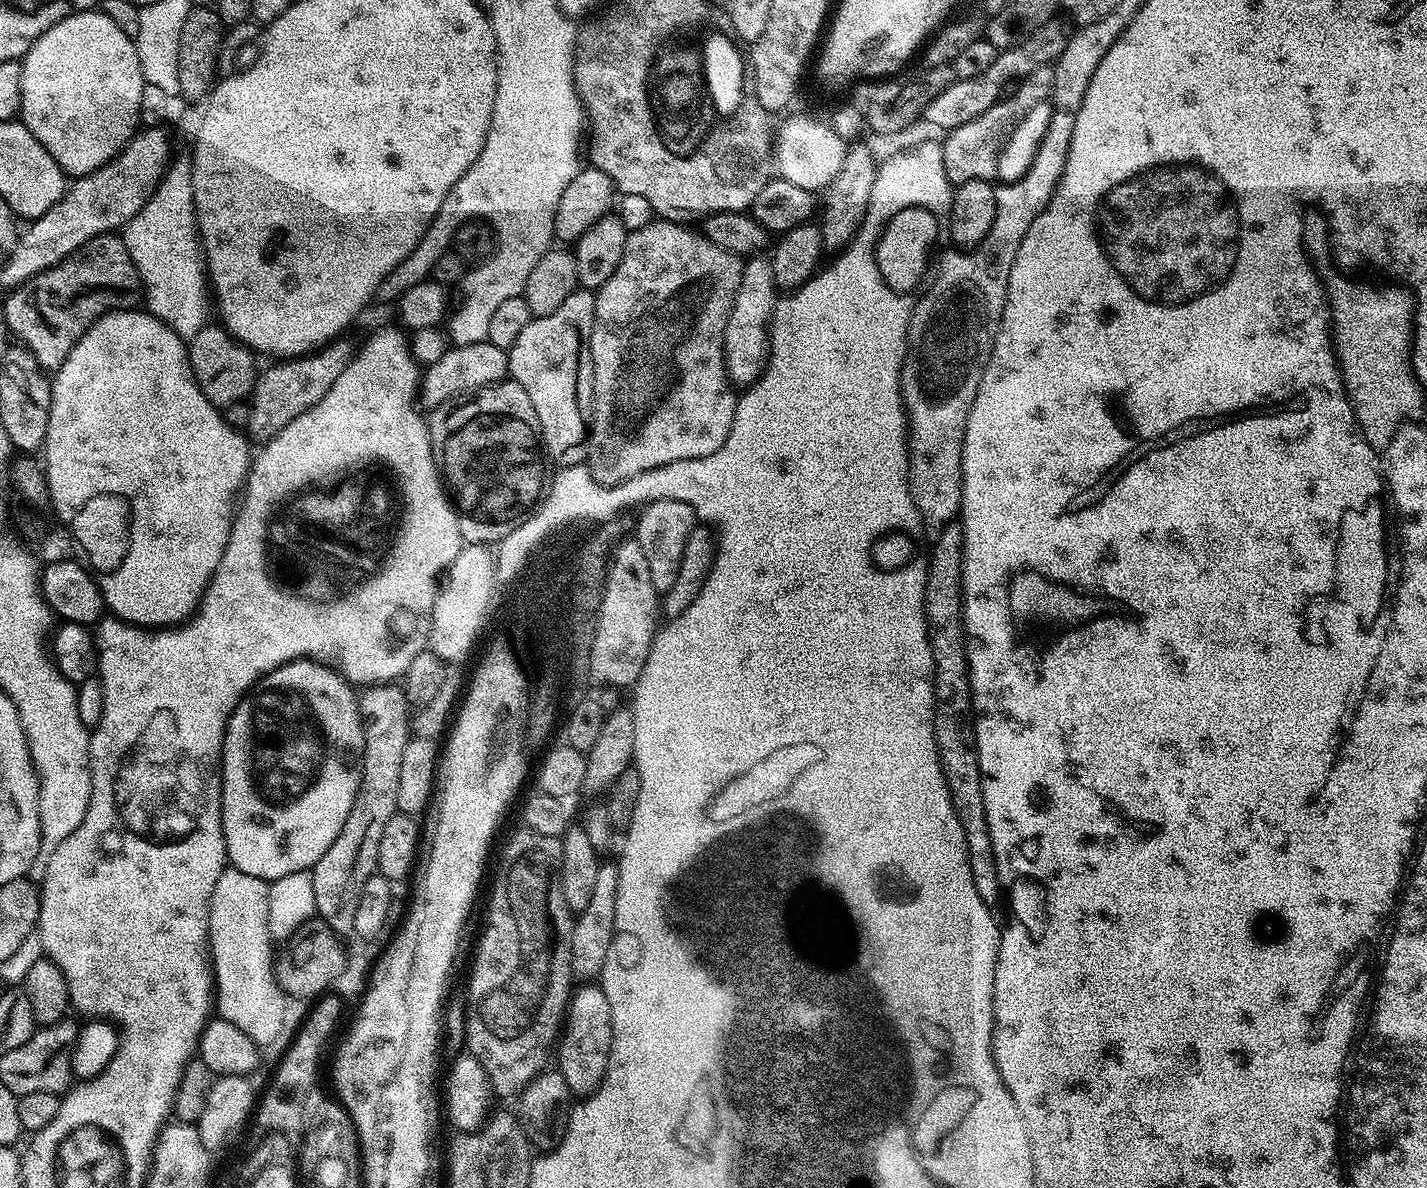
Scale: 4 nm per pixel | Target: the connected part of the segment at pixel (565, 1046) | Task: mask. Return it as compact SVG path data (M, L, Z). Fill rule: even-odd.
M599 983L585 984L588 984L585 988L577 987L569 999L568 1011L562 1025L562 1035L558 1040L558 1052L560 1048L558 1071L566 1080L566 1086L572 1094L578 1094L578 1092L587 1094L600 1085L612 1053L610 1002L606 1002L606 994Z

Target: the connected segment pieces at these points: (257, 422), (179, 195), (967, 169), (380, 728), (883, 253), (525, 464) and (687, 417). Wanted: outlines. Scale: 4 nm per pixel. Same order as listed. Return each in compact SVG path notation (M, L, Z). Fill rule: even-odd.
M337 338L305 355L291 358L280 358L268 369L261 371L256 378L256 385L252 388L250 403L250 418L246 425L246 432L253 441L267 442L278 430L290 426L294 418L306 414L310 406L322 402L326 398L326 390L334 386L338 374L350 366L354 350L348 338Z
M188 154L178 156L165 168L163 179L146 206L142 206L142 210L124 225L122 235L140 275L147 311L187 342L209 323L210 277L196 226L192 157Z
M1047 64L1038 66L1034 74L1024 77L1001 99L1000 103L990 106L986 114L978 114L971 122L951 129L942 140L944 165L948 181L952 185L965 184L971 180L992 180L1000 168L1000 151L1012 136L1012 131L1039 106L1047 101L1054 90L1054 67Z
M396 682L365 687L360 696L360 716L364 719L364 761L360 764L360 789L356 791L356 797L350 806L350 814L346 814L346 826L342 826L342 834L338 834L338 838L334 838L334 846L330 846L334 854L336 850L350 852L356 850L346 870L348 872L346 882L338 892L340 894L338 904L358 906L358 894L362 894L366 878L374 874L371 867L362 868L367 852L368 855L375 853L386 822L390 822L390 818L397 813L398 777L402 767L402 754L410 738L409 706L403 687ZM340 842L346 844L340 848Z
M928 208L886 210L886 212L888 218L878 224L872 242L876 264L880 272L888 278L888 282L896 288L898 298L913 296L915 300L919 300L922 289L931 285L934 279L938 253L949 243L948 215Z
M505 378L455 402L431 409L426 423L432 443L432 457L440 471L446 495L456 510L461 541L495 545L520 525L525 513L535 509L546 492L546 453L540 438L538 414L534 414L530 394L526 394L516 380Z
M653 219L651 224L628 233L622 262L606 278L604 285L596 292L596 317L594 330L590 338L592 355L592 415L590 417L590 439L586 444L586 465L590 474L602 487L614 487L644 472L654 472L670 462L706 458L717 452L726 442L734 426L738 392L730 383L728 367L724 361L724 335L730 310L734 306L734 294L738 294L738 282L742 282L744 260L730 254L714 242L705 239L702 234L692 233L683 223Z

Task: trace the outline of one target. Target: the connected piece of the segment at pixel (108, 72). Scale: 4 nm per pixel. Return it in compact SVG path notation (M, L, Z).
M103 10L76 12L73 16L62 18L62 22L50 26L50 30L46 30L46 34L42 34L32 43L30 50L22 58L22 63L24 69L22 70L22 106L19 119L24 127L30 130L30 134L34 134L34 138L38 138L38 142L47 150L50 158L54 158L54 162L58 162L58 166L69 177L85 176L98 170L103 164L115 158L127 146L128 141L136 135L138 125L141 123L139 102L142 101L142 90L145 86L142 66L138 62L136 42L133 37L122 34L122 30L118 30L118 26L114 26L114 22L110 22L110 18Z

